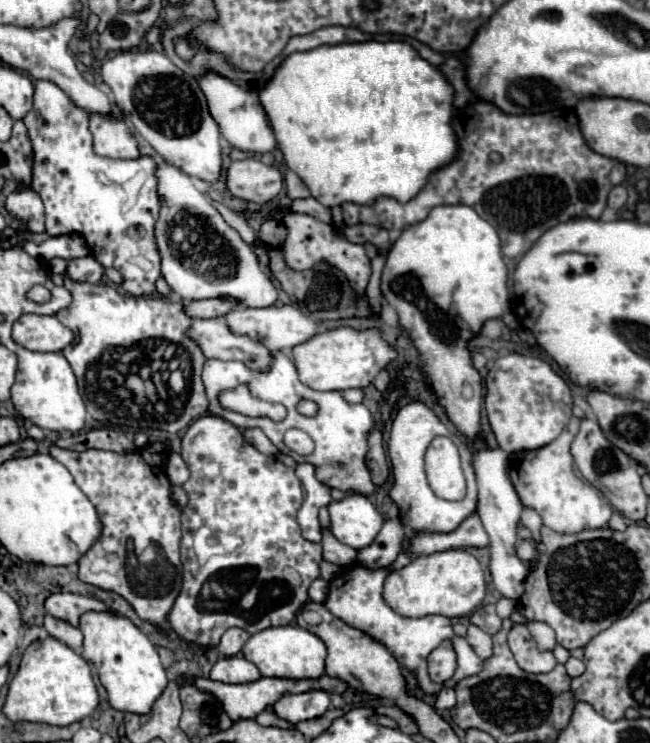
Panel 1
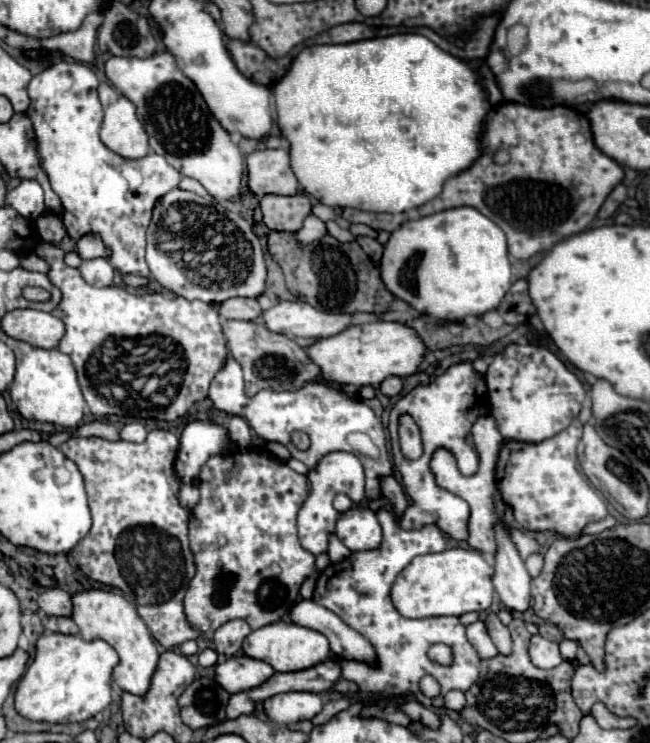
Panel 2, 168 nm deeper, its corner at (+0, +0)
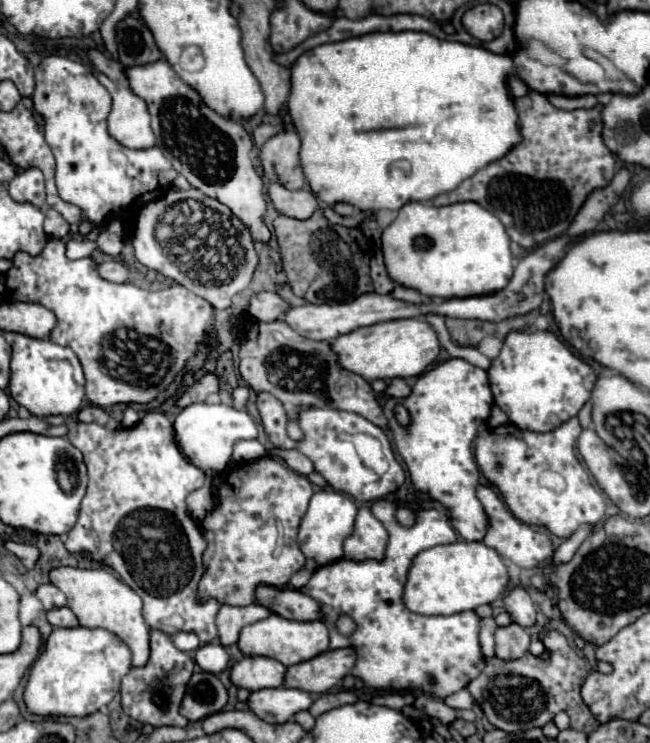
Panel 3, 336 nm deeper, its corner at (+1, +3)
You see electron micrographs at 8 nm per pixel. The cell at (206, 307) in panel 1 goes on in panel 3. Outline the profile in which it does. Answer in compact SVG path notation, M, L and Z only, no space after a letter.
M263 291L263 293L257 293L257 295L249 297L247 315L257 319L257 321L275 321L285 313L287 307L289 305L277 293Z

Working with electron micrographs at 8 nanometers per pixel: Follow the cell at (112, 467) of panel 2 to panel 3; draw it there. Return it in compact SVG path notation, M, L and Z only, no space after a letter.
M155 411L147 413L133 429L109 431L97 423L77 421L69 425L67 439L83 453L89 471L89 487L81 501L77 525L65 539L67 551L85 553L93 561L115 569L121 579L143 599L143 619L151 629L167 635L187 631L195 633L201 643L211 643L217 637L215 617L219 603L213 599L197 599L197 583L203 575L201 555L205 551L205 539L185 507L185 497L205 485L205 475L177 449L171 421Z

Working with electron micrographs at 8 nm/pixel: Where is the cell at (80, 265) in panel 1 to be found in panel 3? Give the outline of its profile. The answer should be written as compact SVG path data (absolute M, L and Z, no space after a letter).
M103 261L99 263L99 275L111 283L125 283L129 277L129 271L121 261Z

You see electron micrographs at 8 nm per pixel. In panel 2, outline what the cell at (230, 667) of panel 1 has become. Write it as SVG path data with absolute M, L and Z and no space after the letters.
M244 654L232 656L216 666L216 680L230 694L258 688L258 684L264 684L270 676L274 676L274 668L270 668L270 664Z

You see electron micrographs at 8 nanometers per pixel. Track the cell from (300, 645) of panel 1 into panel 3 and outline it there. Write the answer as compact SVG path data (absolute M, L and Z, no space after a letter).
M273 613L267 619L247 625L241 631L237 645L243 655L265 655L289 667L325 653L329 649L329 635L327 635L327 627L321 621L289 621Z

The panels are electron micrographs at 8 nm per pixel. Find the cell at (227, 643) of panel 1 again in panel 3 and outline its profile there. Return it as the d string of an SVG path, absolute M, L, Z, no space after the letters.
M221 605L217 613L217 631L221 645L233 645L239 639L239 633L245 625L253 625L269 615L269 609L261 605L247 605L247 607L229 607Z

